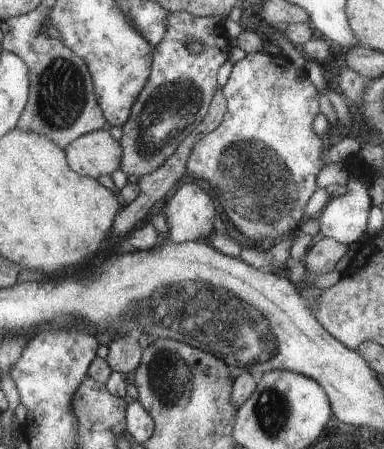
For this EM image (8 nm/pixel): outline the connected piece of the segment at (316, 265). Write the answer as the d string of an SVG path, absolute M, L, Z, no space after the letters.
M319 236L311 244L302 263L310 274L326 274L336 268L336 263L348 252L349 246L330 237Z

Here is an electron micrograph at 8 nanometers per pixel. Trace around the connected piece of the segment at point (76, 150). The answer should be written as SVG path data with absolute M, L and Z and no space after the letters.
M100 129L81 136L65 150L67 161L80 176L97 179L118 170L122 148L109 131Z

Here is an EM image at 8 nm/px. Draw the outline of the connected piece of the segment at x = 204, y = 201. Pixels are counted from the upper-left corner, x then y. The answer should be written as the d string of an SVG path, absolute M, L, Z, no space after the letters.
M185 179L165 201L162 213L169 228L168 240L176 243L205 241L212 234L218 212L210 196L196 183Z

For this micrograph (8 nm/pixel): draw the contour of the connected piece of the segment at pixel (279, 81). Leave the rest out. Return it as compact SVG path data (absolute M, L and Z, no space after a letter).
M262 52L248 53L244 59L233 64L222 92L227 102L226 114L218 128L194 145L186 163L187 178L208 180L208 184L218 192L230 219L249 243L286 236L304 216L306 204L316 190L316 176L327 163L324 160L324 144L312 130L312 122L320 112L320 94L308 80L306 70L296 69L283 54Z

